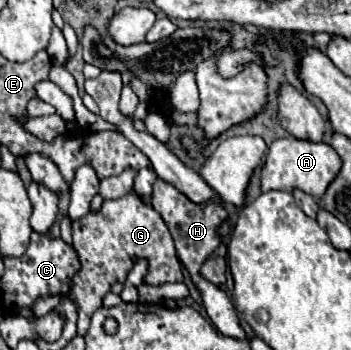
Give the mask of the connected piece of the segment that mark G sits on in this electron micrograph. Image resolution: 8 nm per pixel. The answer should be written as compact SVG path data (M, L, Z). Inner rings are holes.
M130 192L116 200L104 200L100 210L96 212L90 210L86 216L74 220L72 238L82 264L80 272L74 276L74 286L70 290L72 298L80 306L78 334L88 330L92 314L98 308L102 308L102 298L110 292L112 284L124 282L138 260L148 262L148 274L144 282L150 286L184 280L180 260L176 258L172 236L162 216L152 206L148 206L136 192Z

